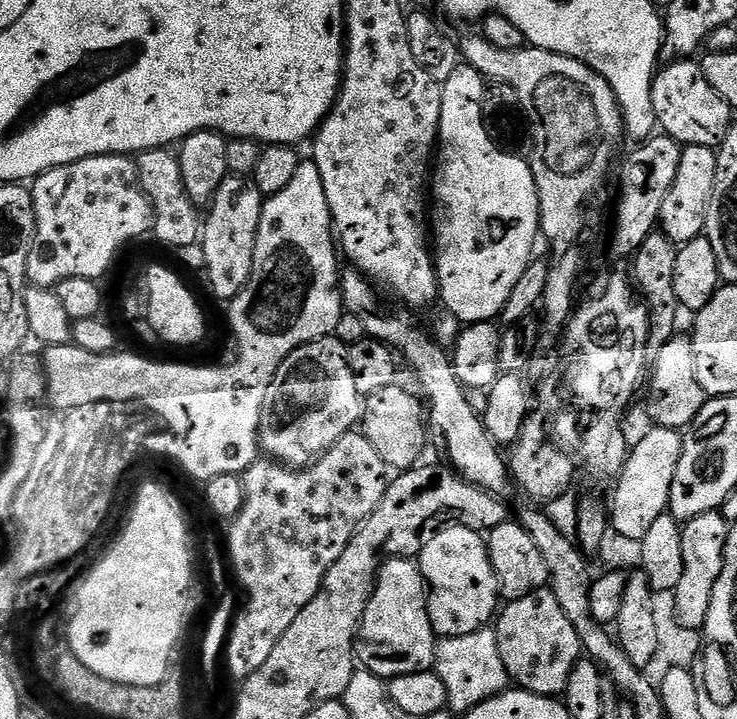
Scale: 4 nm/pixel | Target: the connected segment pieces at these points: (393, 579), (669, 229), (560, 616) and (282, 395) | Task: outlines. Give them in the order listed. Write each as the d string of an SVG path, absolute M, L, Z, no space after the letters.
M390 558L381 565L376 589L364 611L358 633L358 660L385 681L429 671L436 662L438 637L428 617L428 590L420 565L412 558Z
M687 145L681 154L677 178L673 188L666 194L662 204L659 227L675 245L683 246L691 240L703 237L712 206L712 195L716 189L717 149L706 146Z
M545 586L526 594L526 598L507 601L495 617L494 631L502 666L506 666L509 681L517 689L549 698L563 697L570 674L582 659L582 645L578 630L570 626L570 618L558 606L551 588Z
M335 335L303 344L278 366L260 419L260 452L297 470L314 463L362 420L362 397L350 374L345 345Z

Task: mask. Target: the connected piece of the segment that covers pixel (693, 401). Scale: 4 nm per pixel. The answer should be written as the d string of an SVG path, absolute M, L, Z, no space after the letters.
M676 334L662 346L650 368L652 385L648 388L648 416L657 428L687 429L700 413L705 402L702 386L698 386L698 369L694 366L694 346L691 335Z

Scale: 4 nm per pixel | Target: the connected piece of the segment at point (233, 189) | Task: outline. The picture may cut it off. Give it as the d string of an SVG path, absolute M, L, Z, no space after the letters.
M229 174L218 186L202 220L202 248L208 284L218 299L231 302L250 282L254 270L254 246L258 242L258 226L262 218L265 197L258 186L243 175Z

